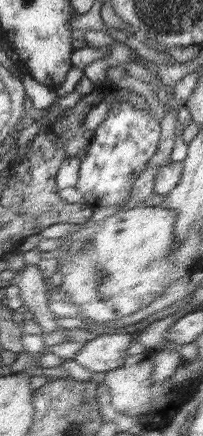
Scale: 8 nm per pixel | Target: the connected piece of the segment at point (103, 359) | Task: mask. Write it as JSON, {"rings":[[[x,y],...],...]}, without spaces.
{"rings":[[[129,333],[99,335],[96,339],[89,341],[85,346],[81,347],[73,359],[79,365],[82,365],[85,369],[89,369],[92,372],[114,370],[124,364],[124,361],[128,357],[127,349],[129,349],[131,342],[134,340],[135,334],[131,335]]]}

